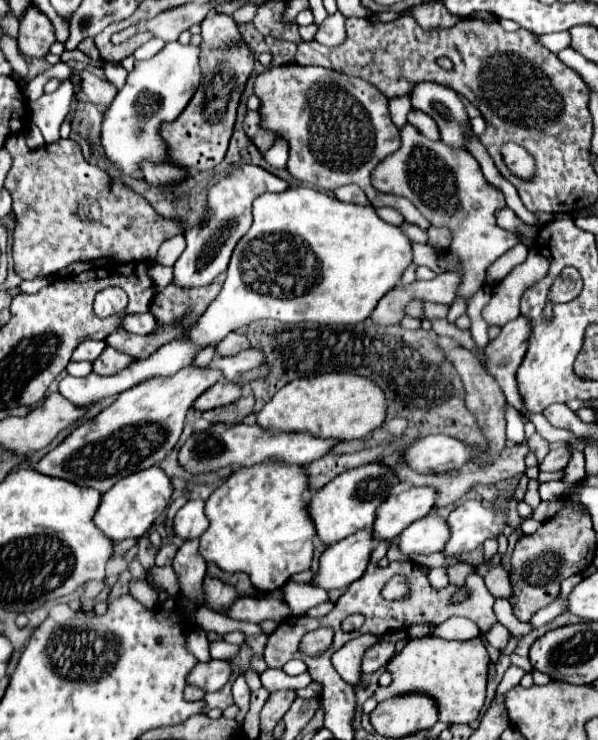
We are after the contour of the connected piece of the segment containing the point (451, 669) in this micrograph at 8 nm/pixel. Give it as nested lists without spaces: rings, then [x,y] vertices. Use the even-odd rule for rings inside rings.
[[[425,636],[421,640],[411,640],[407,646],[389,660],[387,670],[393,674],[391,686],[379,686],[375,690],[377,702],[387,700],[397,694],[407,692],[427,692],[439,704],[439,720],[445,724],[469,724],[479,718],[487,691],[489,654],[485,642],[477,636],[465,642],[441,640],[437,636]]]

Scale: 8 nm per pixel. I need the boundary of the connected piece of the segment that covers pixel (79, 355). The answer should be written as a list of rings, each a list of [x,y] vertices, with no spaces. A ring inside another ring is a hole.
[[[85,340],[85,342],[81,342],[81,344],[77,346],[77,350],[73,352],[71,360],[73,360],[73,362],[79,362],[79,360],[89,360],[89,362],[93,362],[93,360],[99,358],[99,354],[103,352],[103,348],[105,348],[105,342]]]

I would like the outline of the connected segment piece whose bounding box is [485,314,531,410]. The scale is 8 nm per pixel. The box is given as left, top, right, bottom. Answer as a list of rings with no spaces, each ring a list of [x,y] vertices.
[[[519,314],[515,320],[507,322],[501,328],[497,340],[489,342],[489,346],[485,348],[487,354],[485,366],[501,386],[507,402],[515,410],[521,410],[521,406],[525,406],[525,402],[521,402],[521,396],[517,394],[515,374],[525,358],[525,350],[529,344],[529,330],[531,330],[529,318]]]

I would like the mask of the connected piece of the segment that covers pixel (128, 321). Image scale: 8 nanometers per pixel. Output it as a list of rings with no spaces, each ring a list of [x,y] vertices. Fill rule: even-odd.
[[[145,312],[145,314],[127,314],[121,320],[121,328],[131,332],[131,334],[151,334],[151,332],[155,332],[157,322],[149,312]]]

